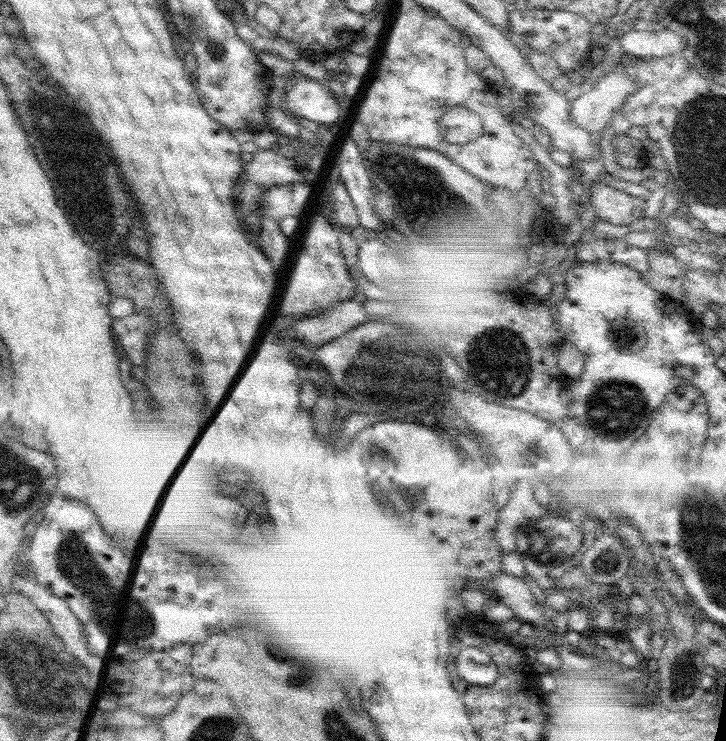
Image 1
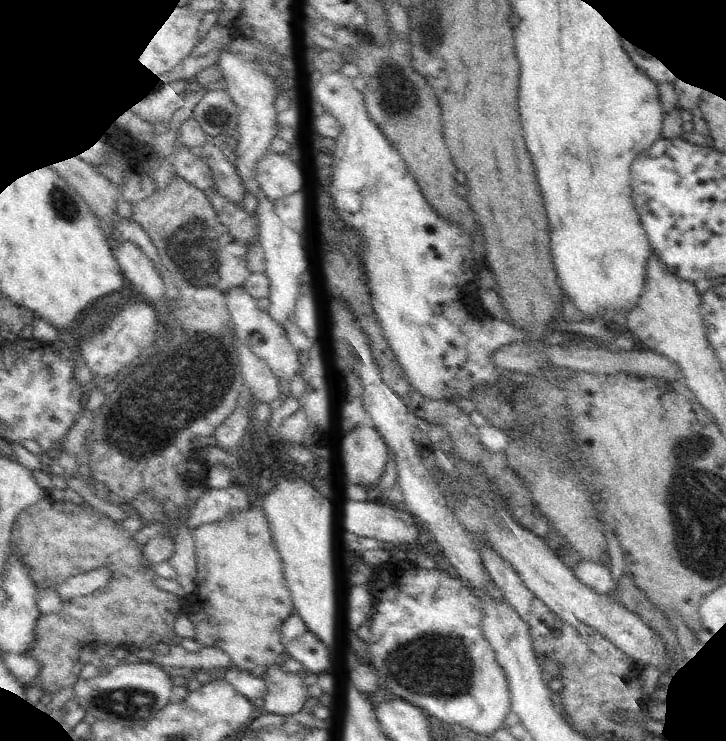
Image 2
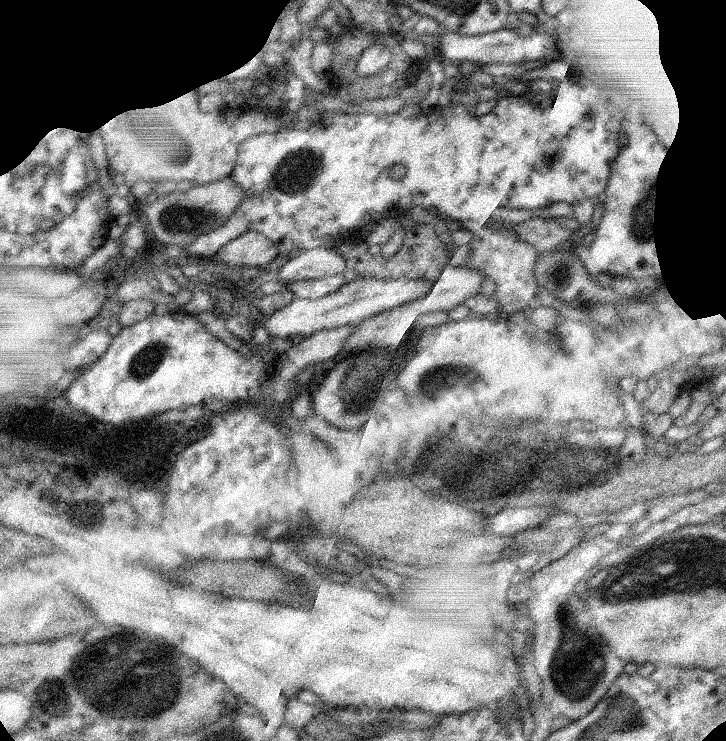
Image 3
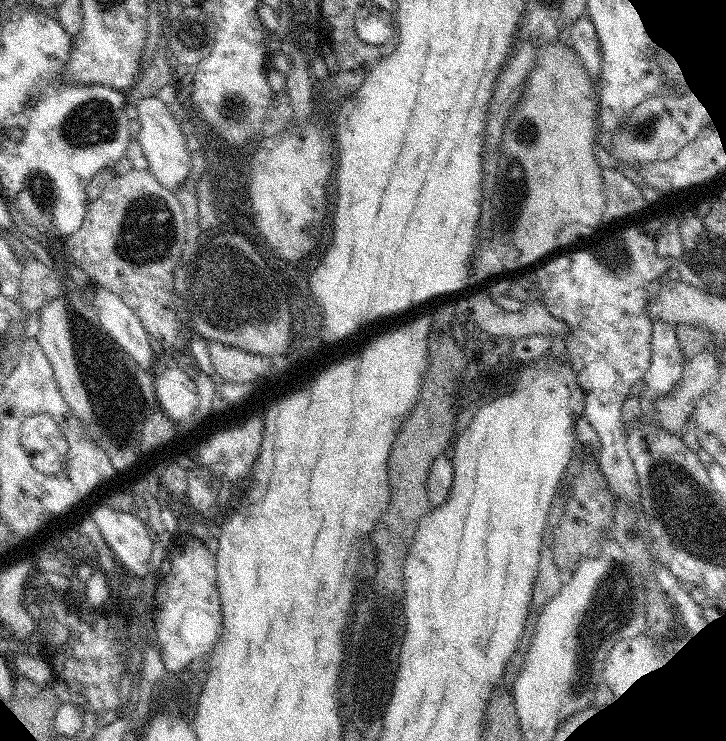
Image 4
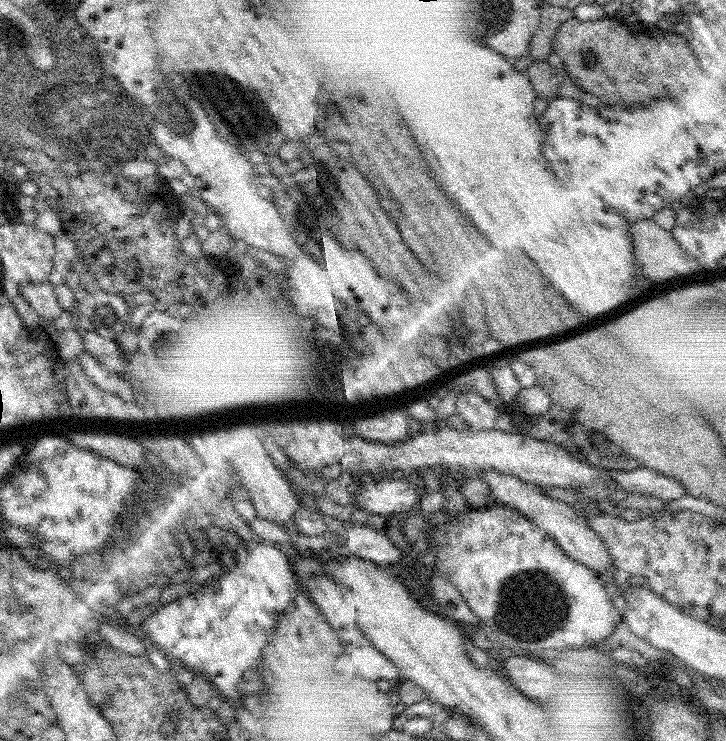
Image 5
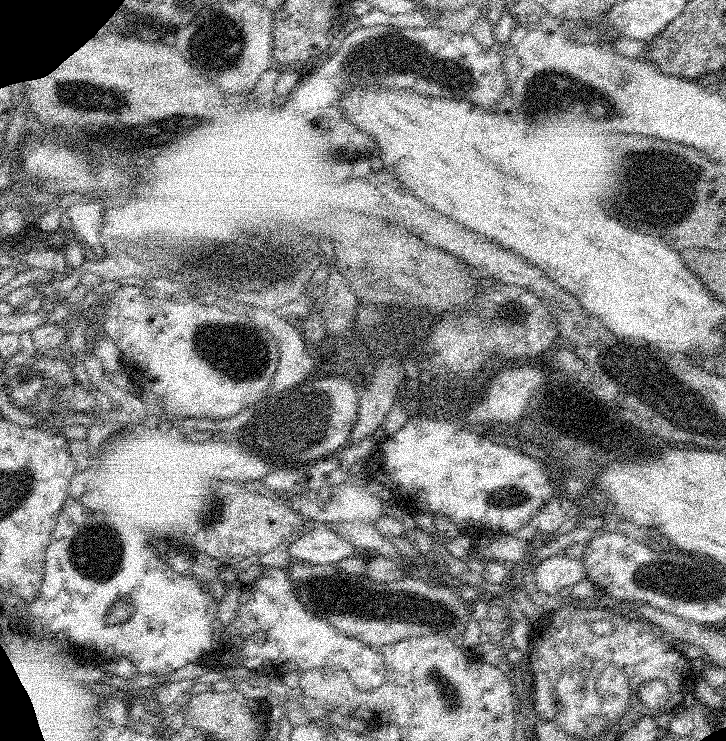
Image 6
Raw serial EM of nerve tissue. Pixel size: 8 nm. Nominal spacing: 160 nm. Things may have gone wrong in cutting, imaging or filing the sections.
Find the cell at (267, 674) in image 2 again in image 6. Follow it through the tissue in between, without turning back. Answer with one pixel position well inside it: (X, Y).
(379, 614)

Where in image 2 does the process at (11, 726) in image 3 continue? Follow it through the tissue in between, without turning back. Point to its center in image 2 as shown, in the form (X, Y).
(723, 611)

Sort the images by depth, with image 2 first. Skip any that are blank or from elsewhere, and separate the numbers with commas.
2, 5, 3, 6, 1, 4

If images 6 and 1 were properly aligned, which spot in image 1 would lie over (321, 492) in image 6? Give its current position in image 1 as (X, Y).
(386, 300)

